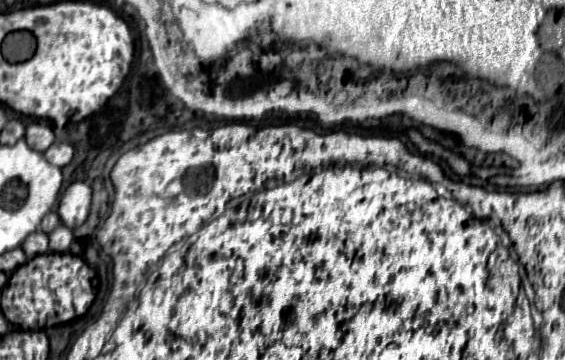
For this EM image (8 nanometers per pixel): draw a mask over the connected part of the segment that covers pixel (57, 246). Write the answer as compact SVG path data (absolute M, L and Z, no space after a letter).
M60 224L48 236L50 236L50 250L52 252L68 252L70 242L72 242L72 230L70 228L66 228L64 224Z

